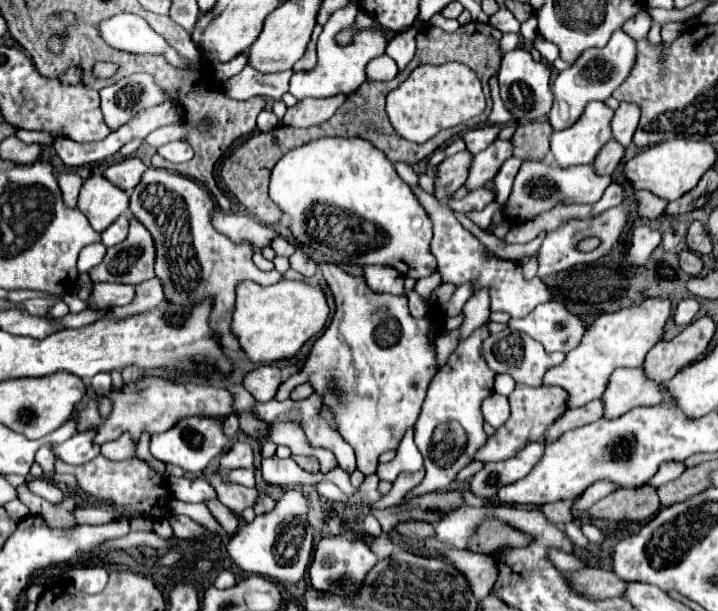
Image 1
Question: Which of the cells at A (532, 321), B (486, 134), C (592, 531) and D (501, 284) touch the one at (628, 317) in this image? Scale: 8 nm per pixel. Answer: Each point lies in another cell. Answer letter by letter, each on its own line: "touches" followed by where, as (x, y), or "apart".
A: touches (581, 339)
B: apart
C: apart
D: apart

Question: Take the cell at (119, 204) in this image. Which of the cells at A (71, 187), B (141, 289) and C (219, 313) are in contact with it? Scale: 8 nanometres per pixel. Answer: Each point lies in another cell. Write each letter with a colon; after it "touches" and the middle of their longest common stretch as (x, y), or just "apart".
A: touches (78, 194)
B: apart
C: touches (129, 202)

